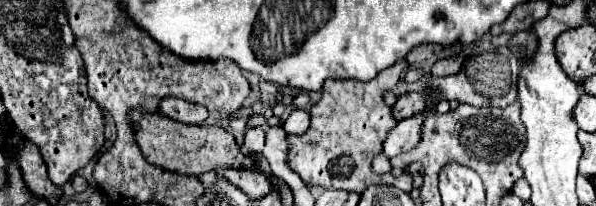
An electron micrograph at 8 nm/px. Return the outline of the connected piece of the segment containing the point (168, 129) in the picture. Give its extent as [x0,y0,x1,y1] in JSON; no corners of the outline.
[131,112,257,176]

